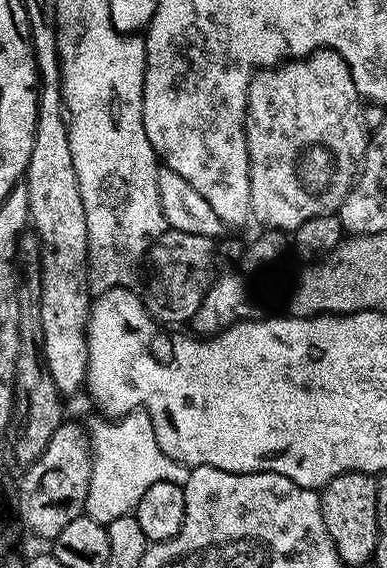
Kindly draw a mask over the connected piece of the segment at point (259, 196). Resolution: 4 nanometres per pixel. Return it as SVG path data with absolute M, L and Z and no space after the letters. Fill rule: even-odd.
M321 48L309 56L302 56L300 60L286 60L276 68L263 68L253 75L247 98L245 137L251 178L251 216L254 221L266 224L269 230L296 230L307 222L307 218L326 215L327 210L340 209L341 201L352 190L353 181L357 179L365 159L367 131L361 104L363 97L357 93L349 63L329 48ZM308 148L318 148L326 152L326 156L321 160L321 169L307 173L305 184L301 184L297 163Z

